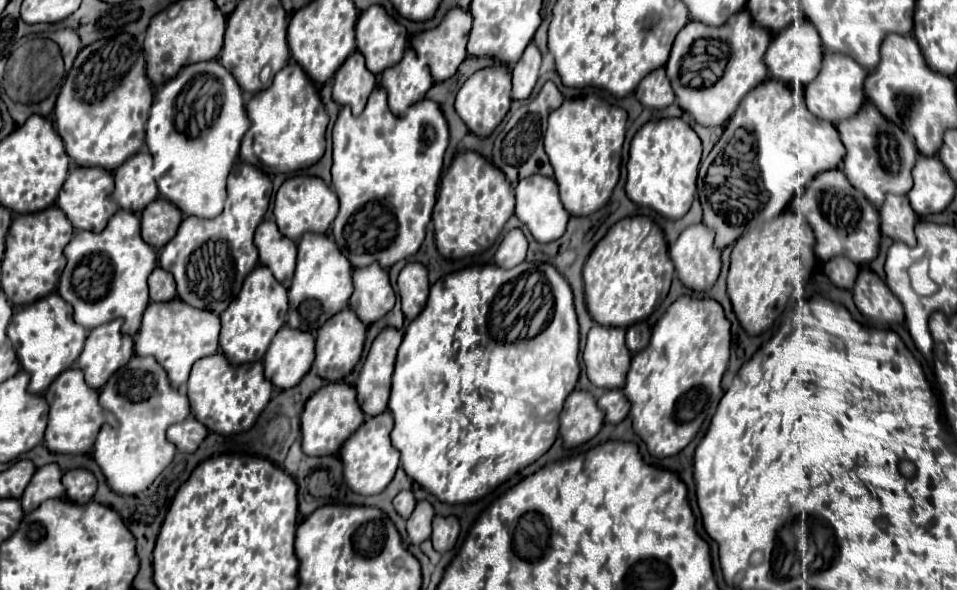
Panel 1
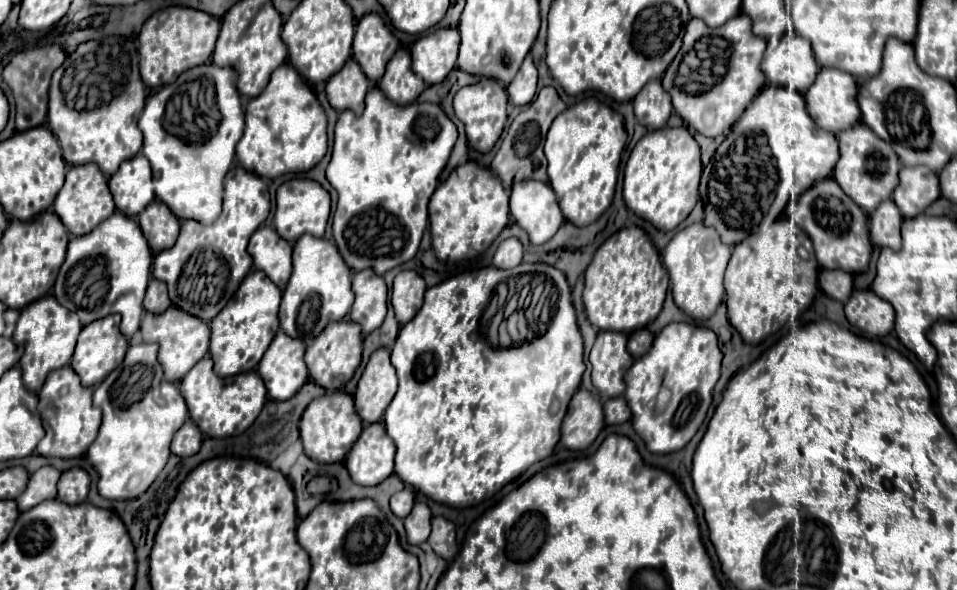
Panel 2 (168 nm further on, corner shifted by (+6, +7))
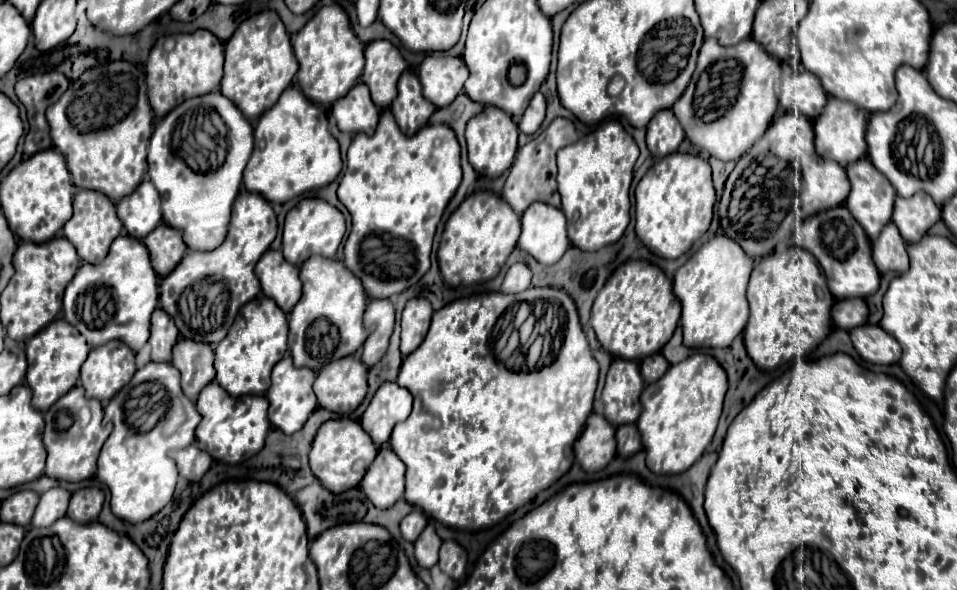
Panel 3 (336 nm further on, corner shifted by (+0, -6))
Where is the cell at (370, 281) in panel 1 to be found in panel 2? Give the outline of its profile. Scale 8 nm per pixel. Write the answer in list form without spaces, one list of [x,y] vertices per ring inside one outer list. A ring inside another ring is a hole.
[[[360,271],[354,273],[352,291],[356,299],[350,311],[350,319],[360,325],[362,335],[366,337],[378,329],[386,317],[388,289],[384,279],[374,271]]]

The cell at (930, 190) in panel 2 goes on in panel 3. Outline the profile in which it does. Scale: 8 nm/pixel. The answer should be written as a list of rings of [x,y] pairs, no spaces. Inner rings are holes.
[[[916,192],[910,198],[896,198],[892,222],[898,226],[906,242],[918,242],[930,226],[940,220],[940,206],[926,196],[926,192]]]

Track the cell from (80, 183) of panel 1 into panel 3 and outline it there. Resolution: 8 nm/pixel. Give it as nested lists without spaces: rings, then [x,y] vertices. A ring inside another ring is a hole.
[[[78,190],[76,196],[74,196],[74,214],[64,224],[62,230],[64,230],[64,236],[76,246],[78,256],[82,260],[98,264],[108,254],[108,248],[110,248],[112,240],[118,234],[122,234],[122,220],[118,220],[114,202],[106,194],[94,192],[94,190]]]

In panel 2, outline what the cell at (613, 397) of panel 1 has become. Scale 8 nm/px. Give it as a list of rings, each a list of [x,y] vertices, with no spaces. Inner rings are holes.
[[[624,397],[608,399],[604,403],[604,415],[606,415],[606,425],[620,425],[620,423],[626,423],[632,417],[630,407],[626,405]]]

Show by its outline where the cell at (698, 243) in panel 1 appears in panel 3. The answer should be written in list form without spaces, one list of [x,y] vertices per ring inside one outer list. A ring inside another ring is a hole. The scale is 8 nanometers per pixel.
[[[714,236],[704,242],[674,276],[674,294],[682,304],[680,326],[686,346],[726,348],[744,330],[748,320],[746,284],[752,272],[752,258],[728,236]]]

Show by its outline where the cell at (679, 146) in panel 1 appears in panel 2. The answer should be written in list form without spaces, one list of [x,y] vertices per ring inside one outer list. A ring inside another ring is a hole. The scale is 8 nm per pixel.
[[[684,127],[654,131],[638,141],[626,163],[624,201],[634,215],[650,221],[656,229],[666,233],[676,229],[694,209],[700,197],[700,177],[700,147],[692,139],[690,131],[686,131]]]

